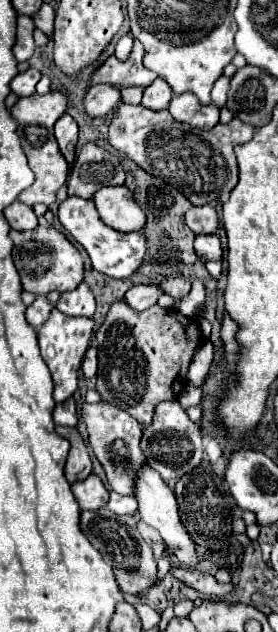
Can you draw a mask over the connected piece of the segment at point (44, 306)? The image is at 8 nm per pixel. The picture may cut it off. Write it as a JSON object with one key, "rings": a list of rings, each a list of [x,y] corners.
{"rings":[[[42,296],[42,298],[36,298],[36,300],[26,308],[26,320],[30,322],[32,328],[40,328],[40,326],[48,320],[52,308],[54,308],[54,304],[52,304],[48,298],[44,298],[44,296]]]}

